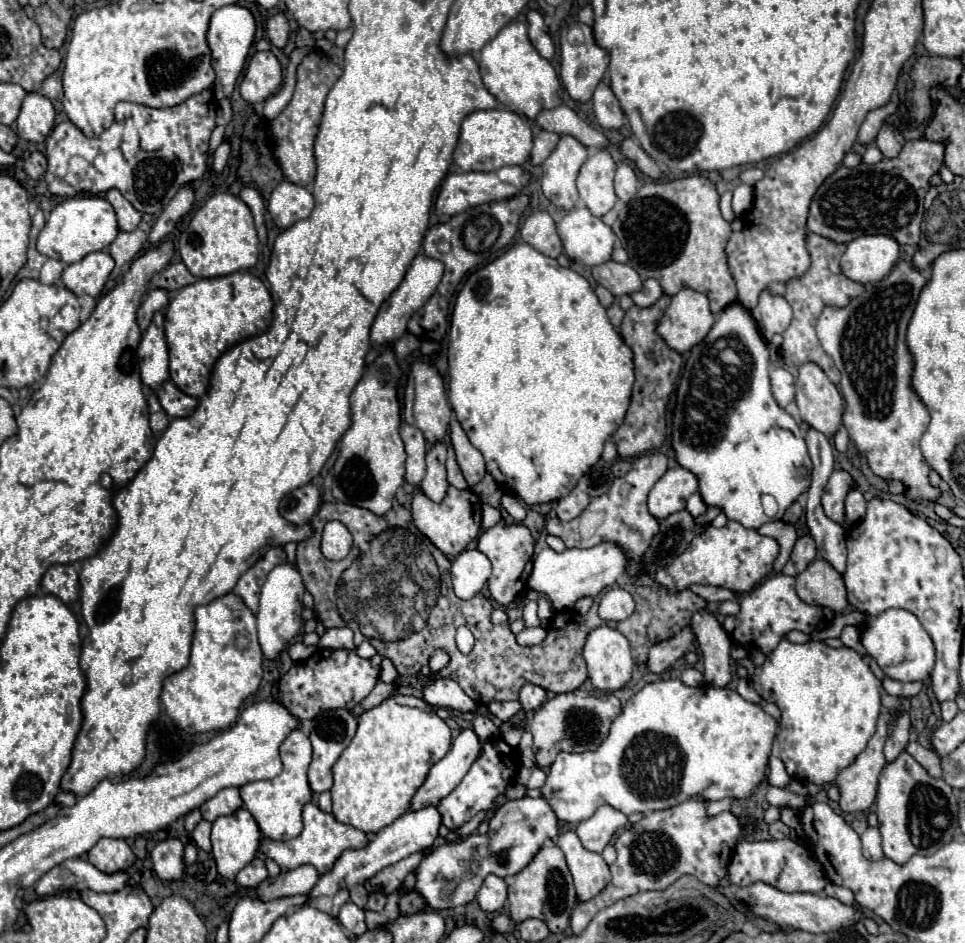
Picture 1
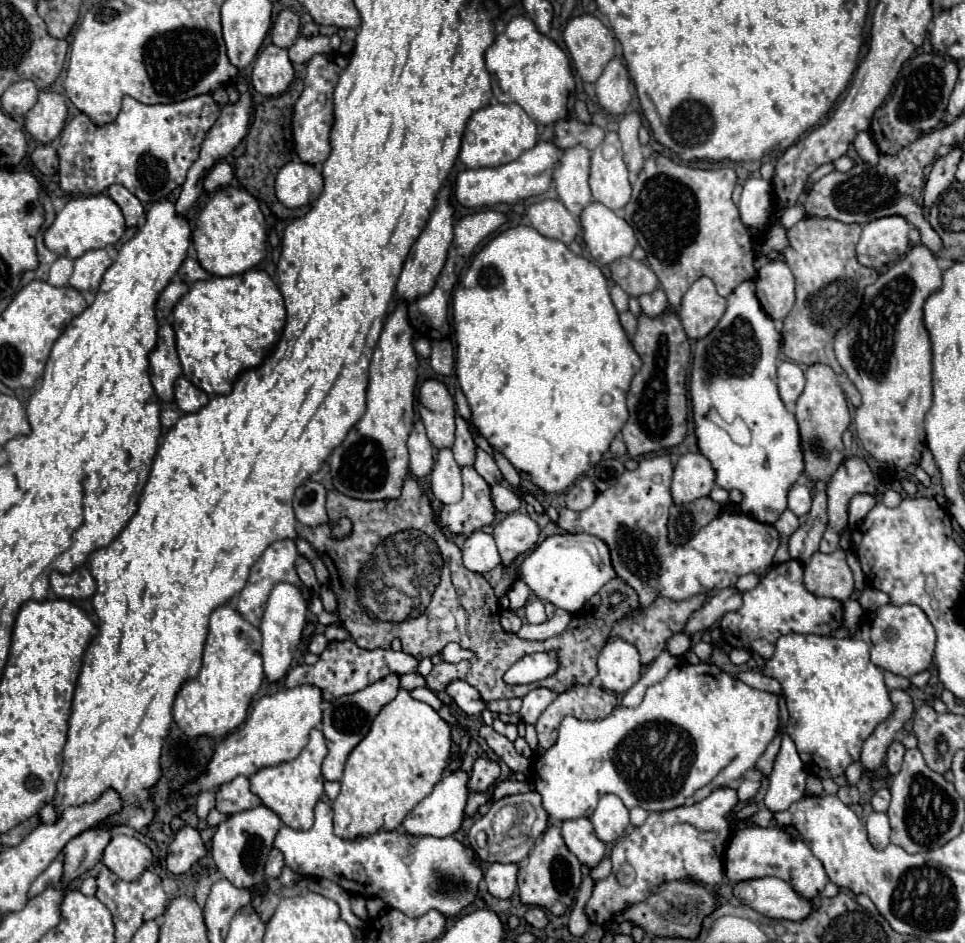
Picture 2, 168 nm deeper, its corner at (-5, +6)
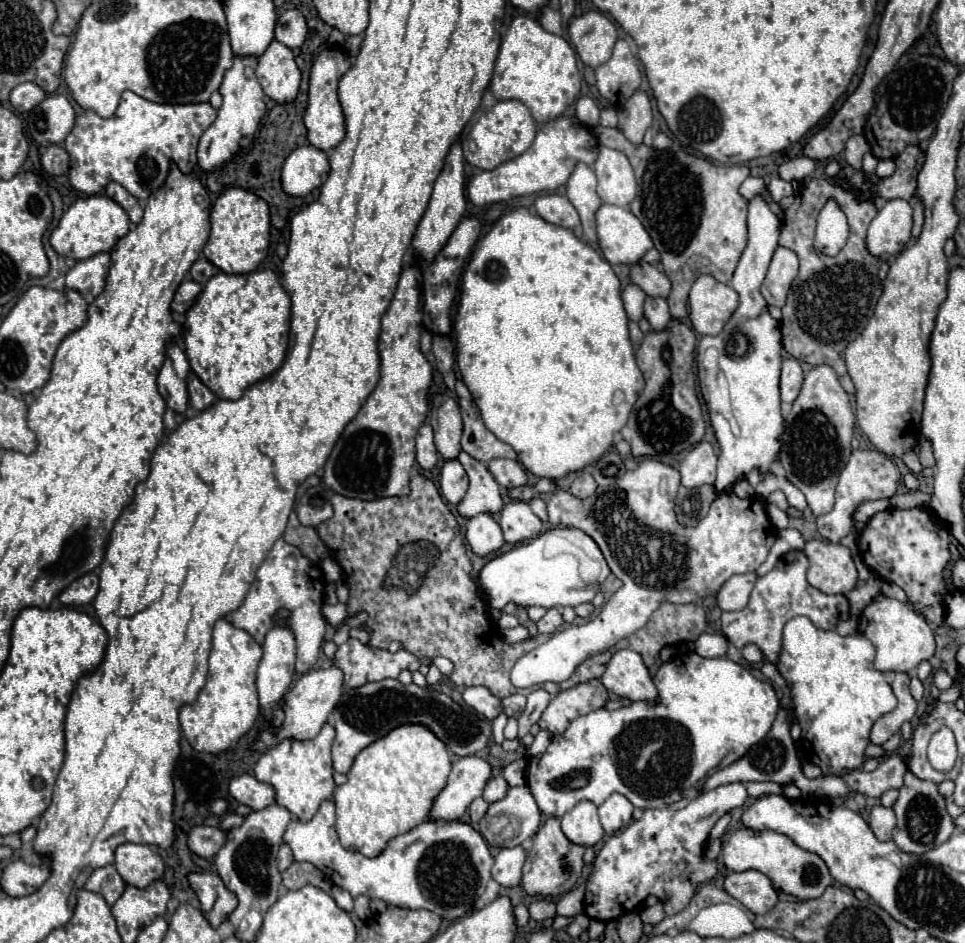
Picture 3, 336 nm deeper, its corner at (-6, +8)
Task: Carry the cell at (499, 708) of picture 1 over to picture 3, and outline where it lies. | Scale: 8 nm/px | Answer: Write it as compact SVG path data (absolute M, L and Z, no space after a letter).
M516 692L512 696L502 698L502 710L506 716L514 716L518 718L522 714L522 708L526 706L526 696L522 692Z

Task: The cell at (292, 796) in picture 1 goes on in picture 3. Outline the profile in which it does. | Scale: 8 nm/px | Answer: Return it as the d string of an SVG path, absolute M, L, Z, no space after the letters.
M324 724L320 734L314 740L296 742L296 740L284 740L278 746L270 748L260 756L254 768L254 776L258 782L270 784L276 790L276 804L284 806L290 814L300 818L302 822L312 820L318 806L328 800L336 788L332 780L332 758L330 748L334 740L334 728L330 724Z

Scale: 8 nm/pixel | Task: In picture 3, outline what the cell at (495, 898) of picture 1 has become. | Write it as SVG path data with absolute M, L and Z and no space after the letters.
M522 846L516 848L502 848L498 852L498 856L494 858L494 866L492 866L492 878L504 886L504 888L512 888L520 884L520 872L524 866L526 854L522 850Z

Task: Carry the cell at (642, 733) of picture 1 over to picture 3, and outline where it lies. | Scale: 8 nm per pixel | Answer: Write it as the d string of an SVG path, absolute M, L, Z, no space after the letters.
M682 652L678 656L672 658L672 662L668 664L662 664L660 670L656 672L654 676L654 684L658 688L658 700L654 702L632 702L632 706L628 708L618 708L618 710L606 710L606 708L600 708L598 712L590 712L590 714L584 714L584 716L578 716L576 720L570 722L570 726L566 728L564 734L552 738L550 746L546 748L546 752L542 756L536 758L536 762L532 760L534 768L532 768L532 774L528 774L528 788L530 792L534 794L536 802L538 802L538 808L544 816L556 816L556 818L562 818L570 808L576 806L576 802L580 800L590 800L594 802L596 806L600 806L610 794L614 792L620 792L622 796L626 796L636 808L660 808L660 806L670 806L674 802L680 802L686 794L686 790L690 790L692 786L696 786L702 778L706 778L710 772L714 772L720 762L726 758L728 752L748 752L756 742L760 742L768 730L772 728L774 720L776 720L776 714L780 710L780 700L778 700L778 694L774 690L774 686L770 682L762 682L762 680L756 680L746 668L738 666L736 662L732 662L730 658L702 658L698 656L696 652Z

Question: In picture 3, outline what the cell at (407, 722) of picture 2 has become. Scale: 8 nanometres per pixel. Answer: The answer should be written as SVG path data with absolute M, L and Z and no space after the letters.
M402 724L390 730L384 738L368 744L354 760L348 782L334 790L336 804L336 832L344 848L362 852L364 856L376 856L382 852L382 844L396 836L398 832L408 832L414 824L426 820L434 796L446 786L450 774L450 756L446 744L426 726L426 724Z

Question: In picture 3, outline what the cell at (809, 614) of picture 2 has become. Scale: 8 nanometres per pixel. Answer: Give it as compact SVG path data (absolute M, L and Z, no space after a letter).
M794 550L782 556L766 576L758 578L744 610L722 612L722 634L728 638L728 642L734 644L736 648L756 644L766 660L776 662L782 648L782 628L788 620L796 616L806 616L814 622L816 628L836 630L836 624L848 618L848 600L842 594L828 596L812 588L806 582L806 570L808 570L806 554Z

